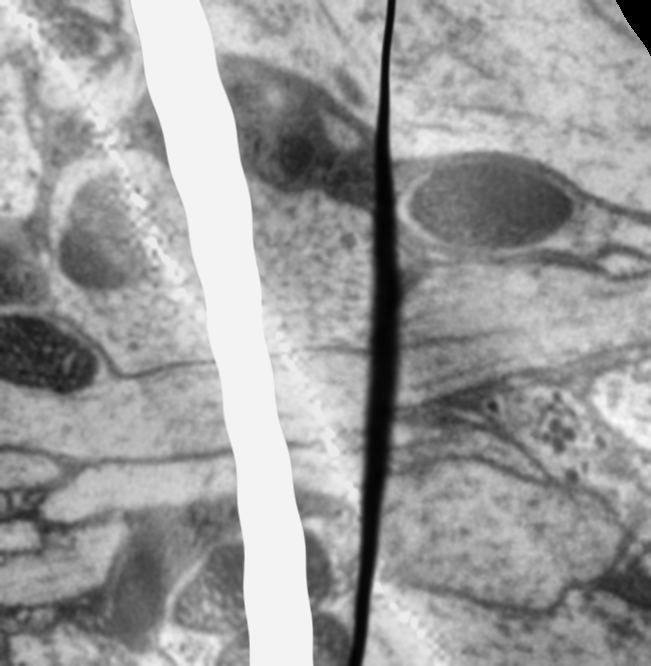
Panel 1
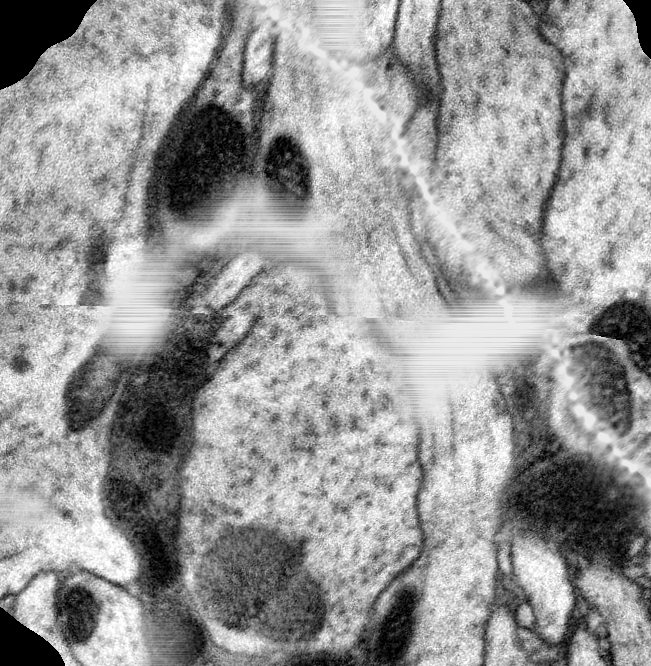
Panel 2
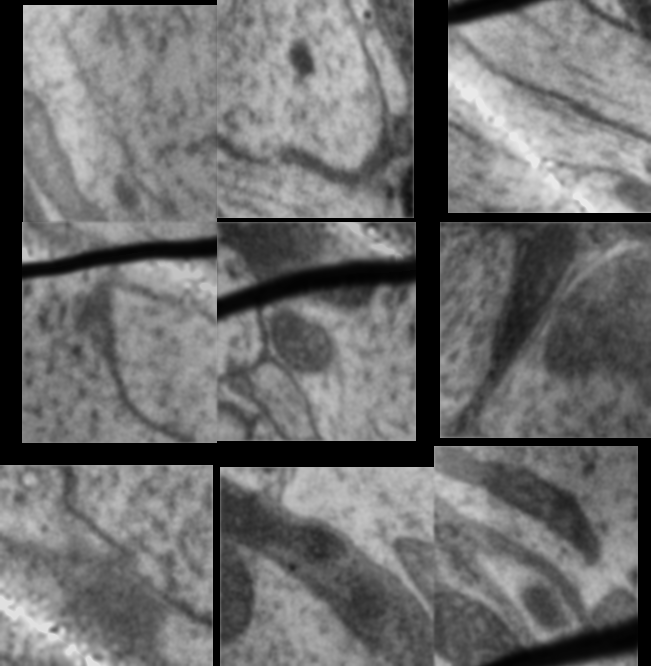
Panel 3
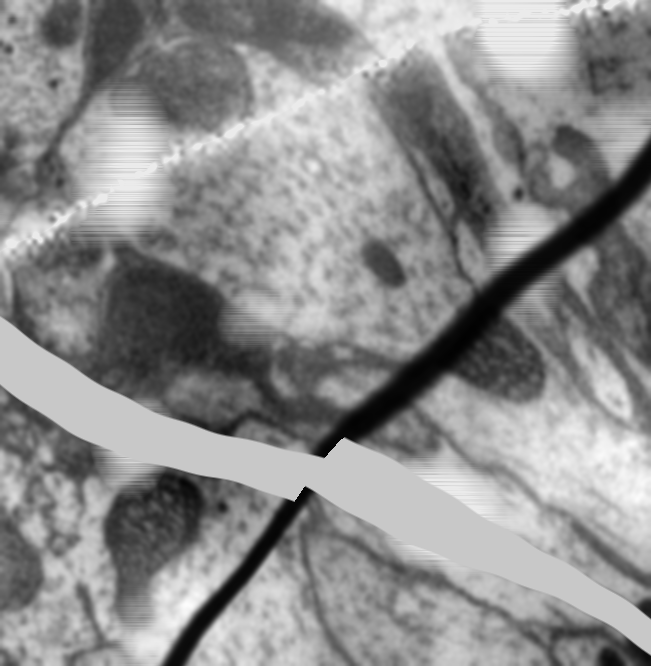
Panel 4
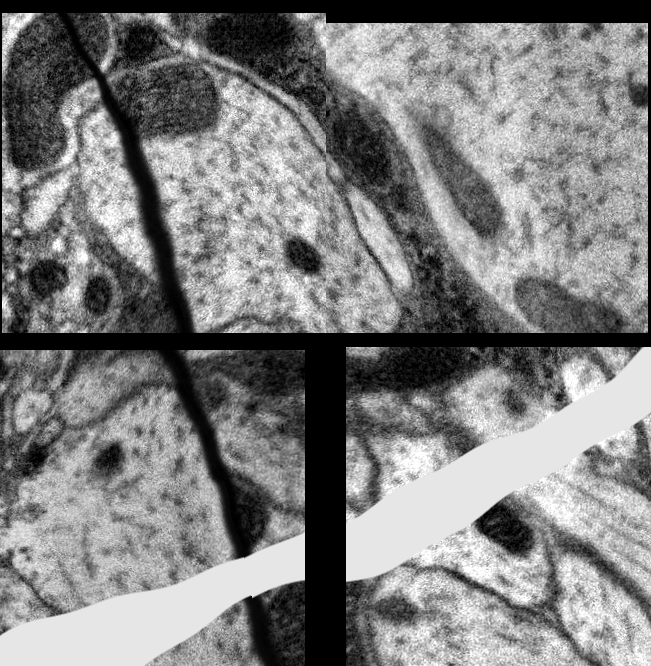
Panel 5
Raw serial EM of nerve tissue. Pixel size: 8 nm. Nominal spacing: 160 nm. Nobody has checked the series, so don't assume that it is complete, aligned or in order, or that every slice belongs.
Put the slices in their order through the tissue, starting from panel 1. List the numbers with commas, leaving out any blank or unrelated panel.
1, 2, 3, 4, 5

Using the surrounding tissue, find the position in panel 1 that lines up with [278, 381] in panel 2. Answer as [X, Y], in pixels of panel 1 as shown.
[338, 254]

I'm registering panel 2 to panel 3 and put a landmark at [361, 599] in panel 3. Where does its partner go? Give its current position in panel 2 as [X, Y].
[155, 435]

